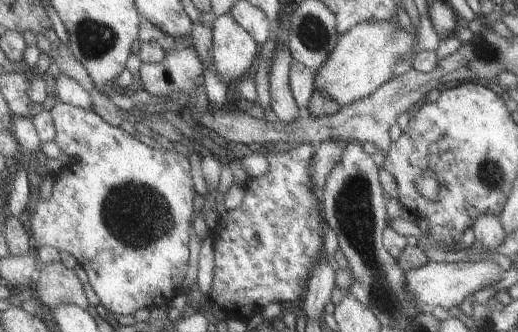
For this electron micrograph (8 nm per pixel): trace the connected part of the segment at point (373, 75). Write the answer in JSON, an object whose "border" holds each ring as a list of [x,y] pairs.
{"border":[[[371,19],[371,21],[353,25],[349,31],[339,36],[323,67],[314,72],[316,91],[335,99],[337,105],[341,107],[371,95],[392,78],[393,67],[400,59],[405,59],[405,57],[411,59],[414,55],[413,44],[416,38],[417,30],[403,29],[397,20]]]}

